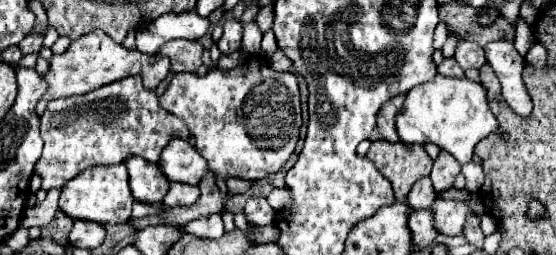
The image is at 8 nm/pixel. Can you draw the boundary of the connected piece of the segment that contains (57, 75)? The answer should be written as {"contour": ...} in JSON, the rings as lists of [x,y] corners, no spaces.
{"contour":[[[92,30],[84,36],[80,36],[78,40],[70,42],[68,50],[62,54],[54,54],[50,58],[50,68],[48,72],[42,76],[48,84],[48,90],[44,92],[44,96],[38,100],[36,106],[36,114],[42,116],[42,112],[46,110],[46,104],[50,100],[56,98],[66,98],[66,96],[76,96],[76,94],[86,94],[92,92],[100,86],[112,84],[116,80],[122,80],[126,76],[136,76],[140,74],[144,78],[144,88],[146,90],[154,90],[170,72],[170,60],[168,58],[160,58],[158,62],[150,62],[152,56],[142,54],[142,52],[128,52],[122,44],[116,44],[114,40],[110,40],[110,36],[106,36],[100,30]]]}

